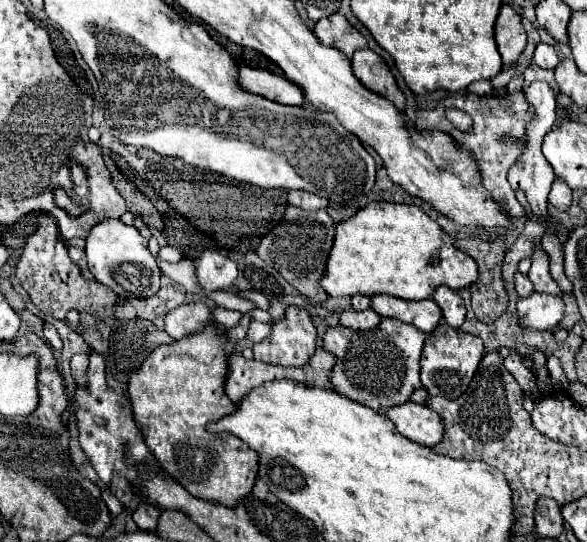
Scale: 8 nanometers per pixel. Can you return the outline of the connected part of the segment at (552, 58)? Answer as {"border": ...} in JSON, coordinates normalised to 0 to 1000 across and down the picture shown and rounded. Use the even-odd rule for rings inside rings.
{"border":[[[918,79],[908,100],[910,116],[925,127],[944,127],[952,107],[944,89],[930,79]]]}

